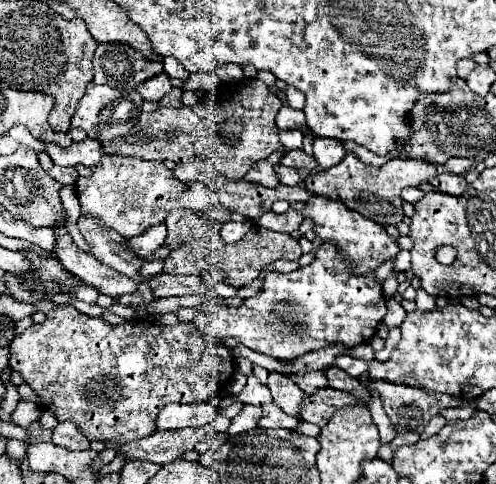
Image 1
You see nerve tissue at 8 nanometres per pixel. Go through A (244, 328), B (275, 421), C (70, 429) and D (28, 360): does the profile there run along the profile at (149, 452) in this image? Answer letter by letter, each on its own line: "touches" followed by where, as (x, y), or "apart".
A: apart
B: apart
C: apart
D: touches (138, 439)

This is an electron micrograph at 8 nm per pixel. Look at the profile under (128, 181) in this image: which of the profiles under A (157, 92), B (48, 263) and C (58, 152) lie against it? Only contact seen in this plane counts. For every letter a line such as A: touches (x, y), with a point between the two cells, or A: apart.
A: apart
B: apart
C: touches (99, 162)

